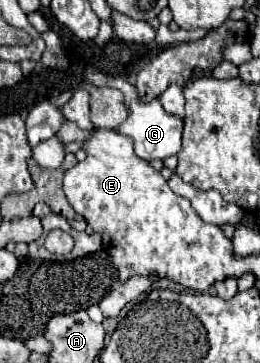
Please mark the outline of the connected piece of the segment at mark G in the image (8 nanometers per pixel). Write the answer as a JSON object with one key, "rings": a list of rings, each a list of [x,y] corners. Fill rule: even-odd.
{"rings":[[[86,71],[84,73],[84,87],[92,87],[92,85],[106,85],[106,87],[116,87],[124,93],[124,103],[128,107],[128,119],[118,127],[118,131],[124,135],[130,135],[134,139],[134,151],[140,159],[148,161],[148,159],[166,159],[170,155],[176,155],[180,151],[180,137],[182,137],[182,119],[168,115],[158,99],[152,99],[150,103],[142,103],[136,87],[130,85],[126,79],[122,77],[112,77],[100,71]]]}

